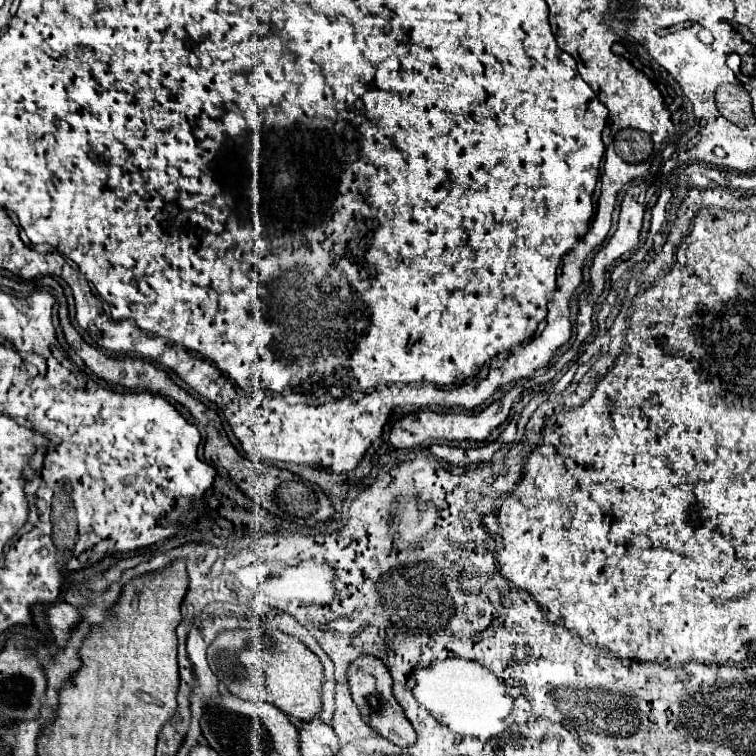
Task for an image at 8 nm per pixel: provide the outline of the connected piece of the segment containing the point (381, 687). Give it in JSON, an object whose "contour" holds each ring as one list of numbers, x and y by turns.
{"contour":[[372,655,356,659,348,669,348,681,350,681,352,699,358,705,366,725,370,725,378,735,382,735,384,739,388,739,390,743,394,743,402,749,410,747,418,741,418,733,414,731,412,723,404,715,404,709,398,705,398,701,392,693,392,675,380,659,372,657]]}

